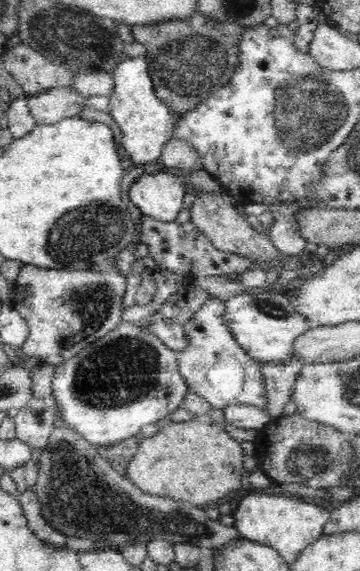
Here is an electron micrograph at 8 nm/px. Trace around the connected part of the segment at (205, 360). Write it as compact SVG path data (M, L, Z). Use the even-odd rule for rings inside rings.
M207 295L201 308L185 323L185 346L178 351L181 373L189 381L189 388L192 392L205 396L212 404L212 407L224 409L230 404L251 404L261 412L268 412L269 389L265 379L264 367L266 363L253 357L237 339L233 325L227 319L227 299L213 295Z

